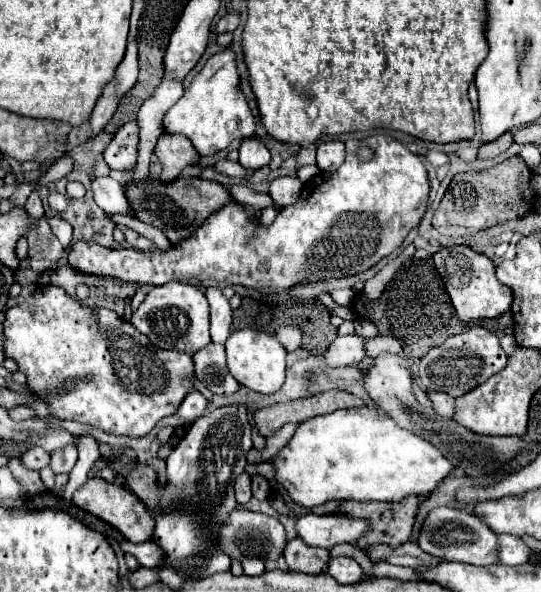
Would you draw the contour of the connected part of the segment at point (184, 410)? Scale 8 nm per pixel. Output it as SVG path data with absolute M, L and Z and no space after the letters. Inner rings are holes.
M189 391L187 393L187 397L183 399L183 403L181 403L181 407L179 407L179 415L185 419L185 421L193 421L195 417L201 417L203 415L203 411L205 411L205 407L207 407L207 399L199 393L199 391Z

